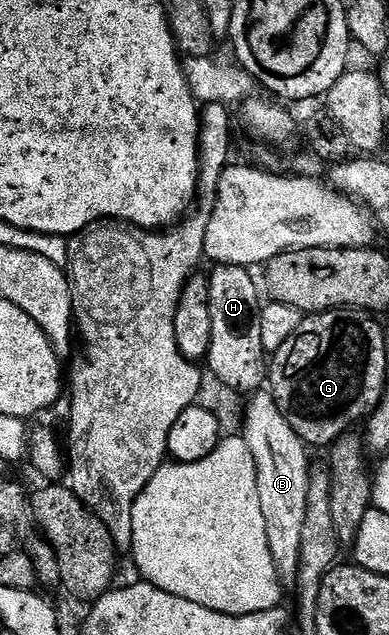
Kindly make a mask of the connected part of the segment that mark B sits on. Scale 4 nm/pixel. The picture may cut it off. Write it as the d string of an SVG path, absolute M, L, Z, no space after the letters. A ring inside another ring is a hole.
M258 389L252 392L248 399L243 438L255 461L259 509L263 509L263 522L267 524L267 545L271 549L271 561L275 561L277 576L282 584L293 585L296 584L299 573L303 521L307 519L310 452L307 450L307 444L295 433L295 429L291 429L287 417L273 399L272 391Z

